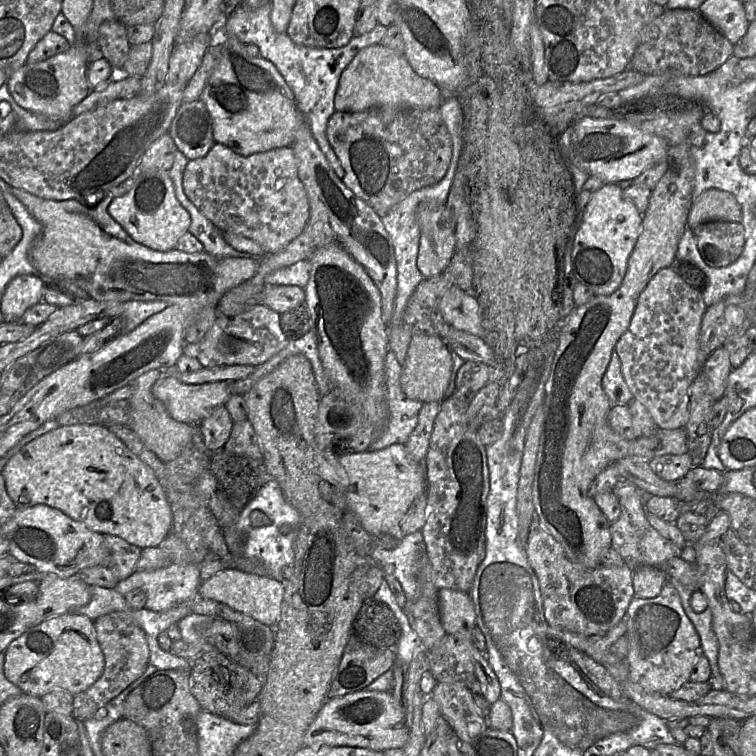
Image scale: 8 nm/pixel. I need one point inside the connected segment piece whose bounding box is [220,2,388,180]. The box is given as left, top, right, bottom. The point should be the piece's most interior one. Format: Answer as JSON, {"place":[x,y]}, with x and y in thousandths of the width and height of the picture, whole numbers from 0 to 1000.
{"place":[414,98]}

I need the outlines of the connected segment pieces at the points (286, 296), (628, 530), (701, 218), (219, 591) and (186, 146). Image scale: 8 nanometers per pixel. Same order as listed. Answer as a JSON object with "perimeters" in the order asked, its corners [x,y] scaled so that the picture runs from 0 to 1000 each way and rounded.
{"perimeters":[[[[352,376],[341,392],[345,401],[369,415],[389,409],[403,399],[403,384],[392,377]]],[[[820,634],[810,648],[817,659],[821,681],[808,693],[808,724],[824,738],[827,745],[840,753],[845,749],[874,750],[885,739],[899,737],[906,726],[894,722],[877,710],[857,689],[853,672],[853,653],[832,635]]],[[[940,249],[915,269],[909,298],[915,304],[923,298],[943,294],[981,294],[981,275],[966,254]]],[[[299,751],[267,770],[263,776],[263,787],[300,799],[351,827],[362,829],[372,812],[376,779],[376,772],[372,769],[358,763]]],[[[265,131],[238,139],[221,176],[250,212],[270,208],[284,189],[279,155]]]]}

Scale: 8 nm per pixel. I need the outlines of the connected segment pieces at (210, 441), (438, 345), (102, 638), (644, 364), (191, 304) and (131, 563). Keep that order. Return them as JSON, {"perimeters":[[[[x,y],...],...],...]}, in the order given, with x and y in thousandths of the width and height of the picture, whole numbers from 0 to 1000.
{"perimeters":[[[[294,536],[262,561],[270,586],[278,597],[295,594],[306,575],[308,560],[302,542]]],[[[545,443],[538,472],[532,483],[530,515],[537,525],[545,529],[558,533],[583,532],[599,521],[594,519],[599,484],[598,466],[586,448],[573,443]]],[[[148,808],[124,820],[128,847],[138,868],[134,894],[112,914],[97,921],[95,947],[111,955],[155,922],[169,906],[184,897],[197,878],[194,841],[187,828],[163,808]]],[[[889,352],[877,354],[847,389],[833,430],[813,458],[829,511],[839,526],[854,538],[870,566],[905,566],[910,557],[911,513],[935,475],[925,459],[927,426],[935,407],[927,385],[911,377]]],[[[13,247],[13,254],[36,275],[40,283],[54,296],[56,304],[53,311],[45,317],[41,329],[38,332],[38,343],[41,349],[57,364],[63,365],[75,370],[91,372],[106,382],[114,385],[118,390],[118,394],[130,397],[130,398],[217,398],[224,403],[234,403],[239,409],[246,409],[247,415],[250,417],[250,427],[245,437],[245,454],[261,454],[269,448],[276,435],[280,433],[286,419],[288,418],[287,399],[299,386],[315,380],[320,374],[332,369],[340,356],[343,347],[337,343],[331,341],[313,341],[313,340],[299,340],[299,341],[287,341],[276,335],[269,332],[265,335],[246,335],[242,332],[234,331],[230,328],[220,333],[212,333],[201,331],[180,319],[177,319],[161,302],[161,299],[155,295],[152,290],[144,283],[143,275],[151,263],[159,262],[163,258],[160,257],[148,257],[148,253],[139,255],[138,261],[132,267],[124,272],[116,272],[108,270],[101,265],[86,265],[86,266],[71,266],[71,265],[60,265],[45,257],[37,255],[29,250]]],[[[136,706],[142,726],[142,750],[157,769],[179,757],[180,746],[187,737],[189,725],[176,721],[160,710]]]]}

